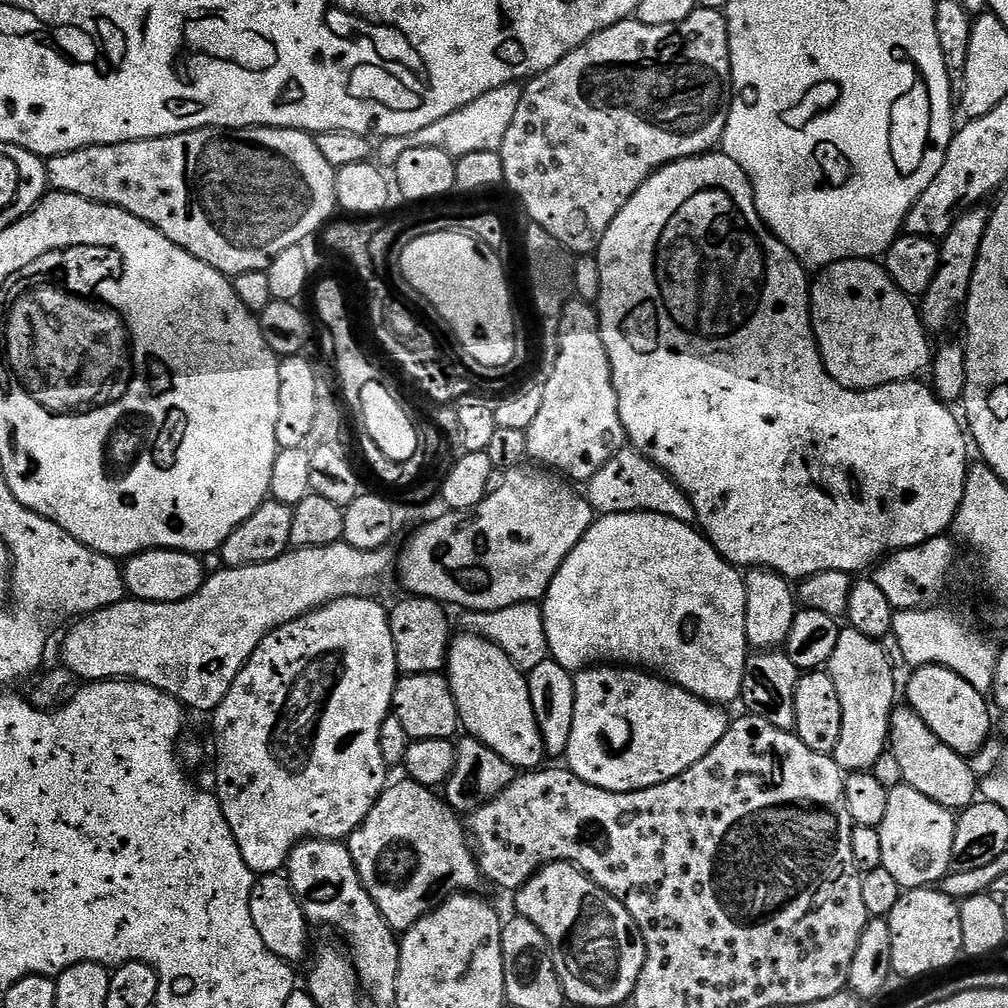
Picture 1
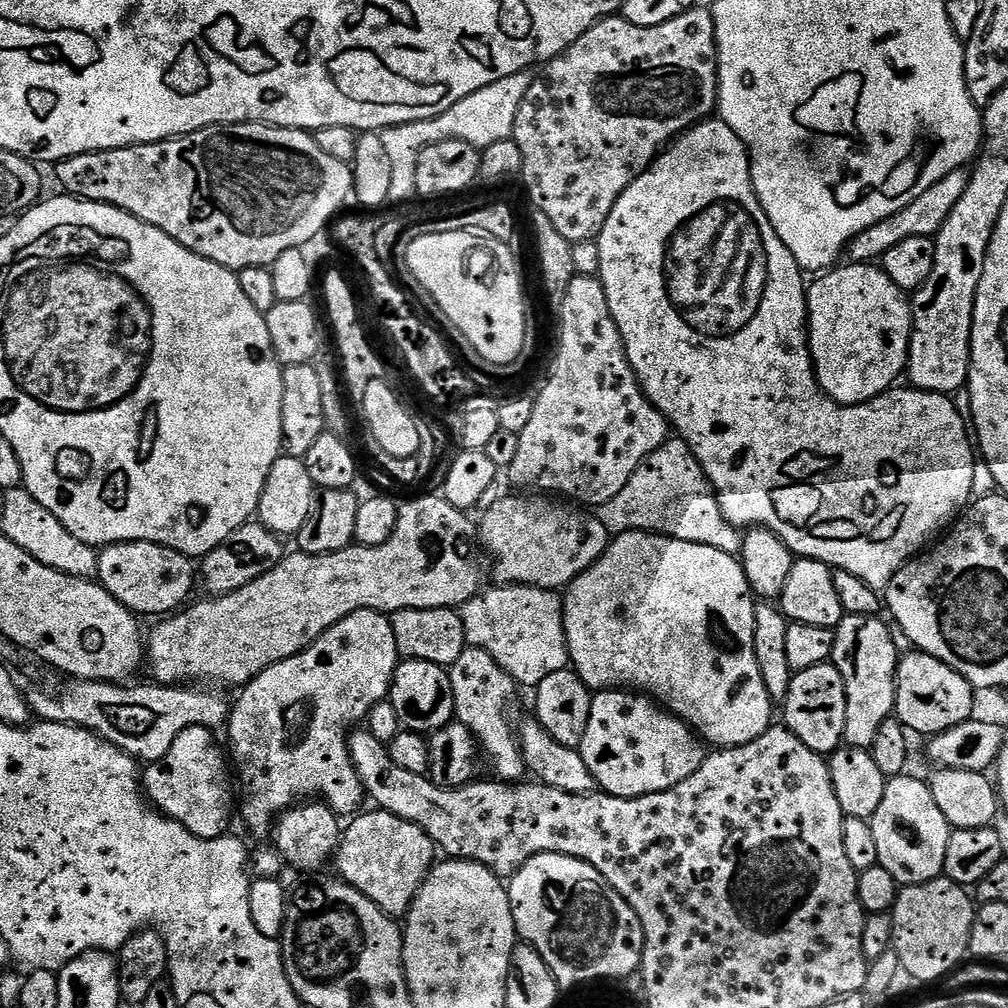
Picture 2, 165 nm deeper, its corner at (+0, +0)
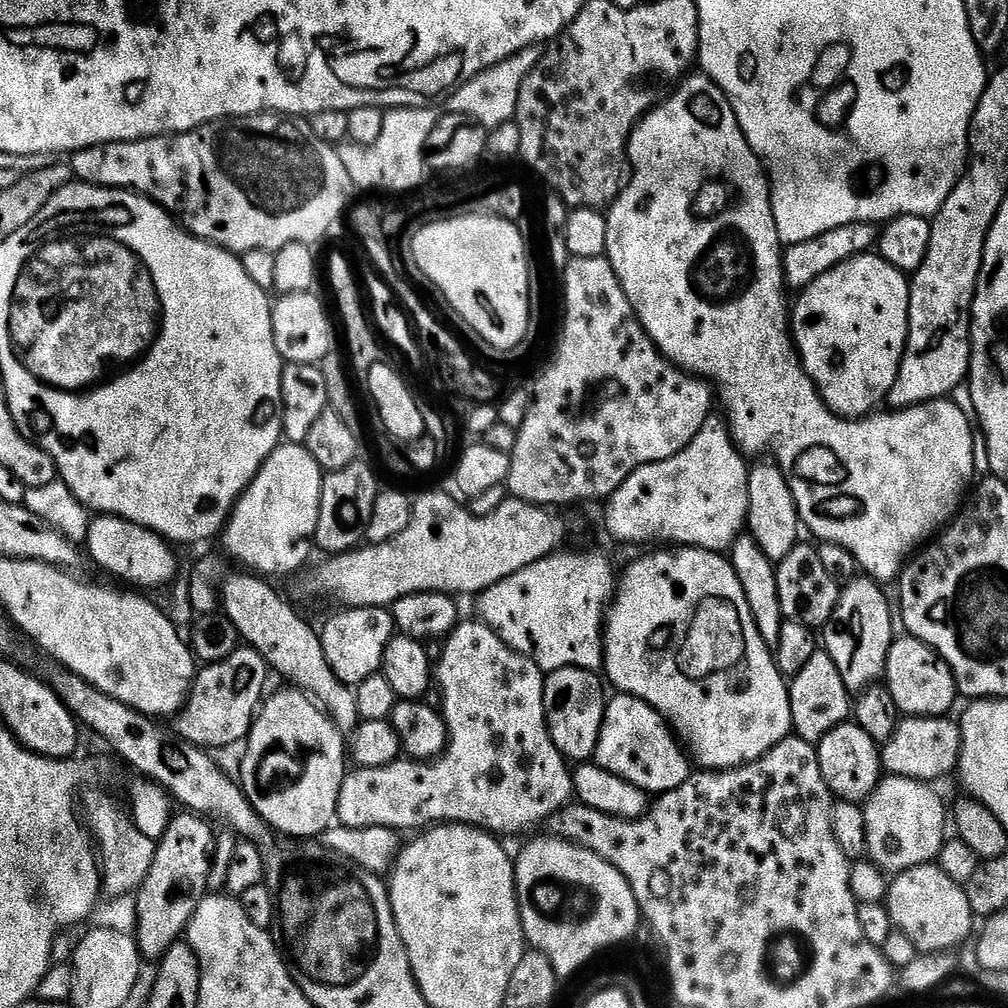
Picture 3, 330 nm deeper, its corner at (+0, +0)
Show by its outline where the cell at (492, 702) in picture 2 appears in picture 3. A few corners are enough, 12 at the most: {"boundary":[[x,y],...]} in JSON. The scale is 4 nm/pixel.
{"boundary":[[483,622],[434,672],[448,747],[349,771],[343,827],[501,837],[574,796],[545,672]]}

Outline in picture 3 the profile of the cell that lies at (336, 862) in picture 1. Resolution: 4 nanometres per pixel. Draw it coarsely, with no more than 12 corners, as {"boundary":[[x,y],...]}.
{"boundary":[[271,693],[238,783],[269,829],[336,820],[346,736],[312,697]]}

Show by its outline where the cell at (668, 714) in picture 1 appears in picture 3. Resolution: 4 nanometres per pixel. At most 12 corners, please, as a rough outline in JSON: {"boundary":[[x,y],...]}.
{"boundary":[[616,694],[595,763],[649,794],[690,760],[664,717]]}

